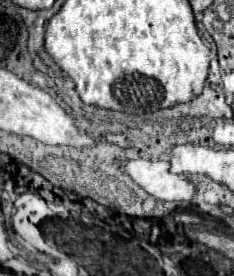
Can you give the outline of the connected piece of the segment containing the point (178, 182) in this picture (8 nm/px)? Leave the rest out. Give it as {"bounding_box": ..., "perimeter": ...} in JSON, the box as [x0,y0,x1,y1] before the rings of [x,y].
{"bounding_box":[122,158,194,200],"perimeter":[[[138,158],[124,162],[122,168],[138,186],[158,200],[190,200],[194,196],[194,186],[186,180],[186,176],[170,174],[168,162]]]}

